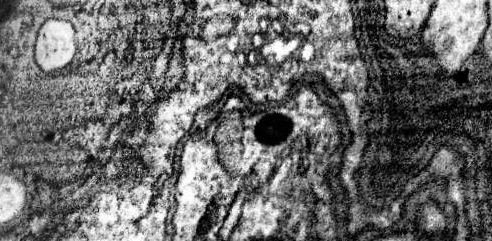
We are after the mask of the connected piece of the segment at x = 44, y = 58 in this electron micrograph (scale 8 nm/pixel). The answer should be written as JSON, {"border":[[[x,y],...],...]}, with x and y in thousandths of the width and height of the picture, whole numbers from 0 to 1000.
{"border":[[[98,79],[73,162],[73,261],[89,295],[122,295],[146,261],[159,212],[154,120],[142,87]]]}

